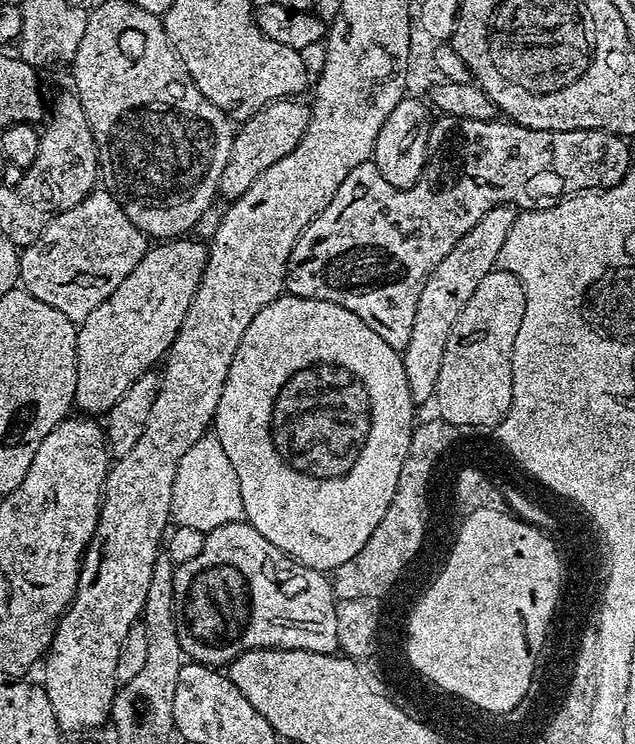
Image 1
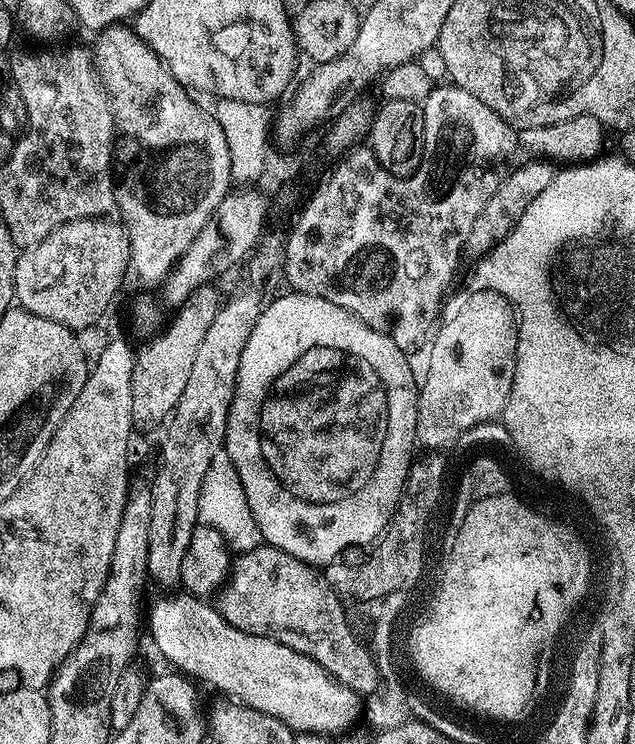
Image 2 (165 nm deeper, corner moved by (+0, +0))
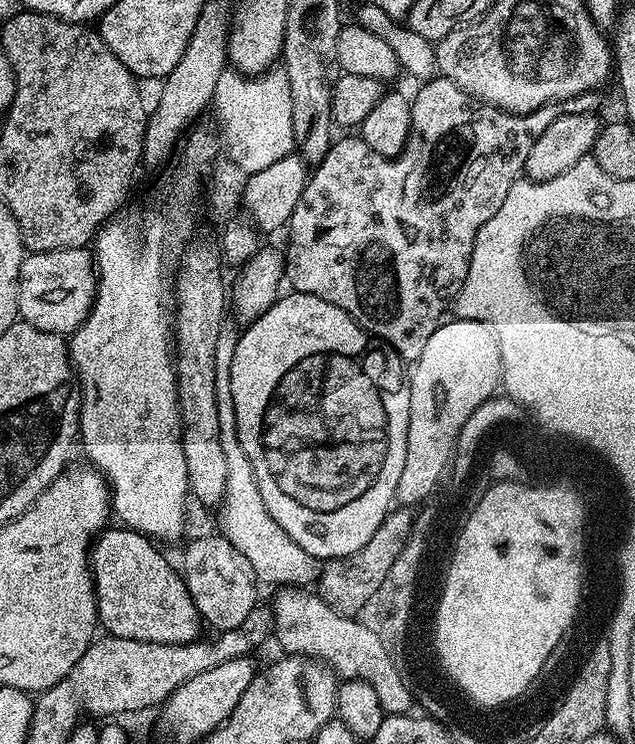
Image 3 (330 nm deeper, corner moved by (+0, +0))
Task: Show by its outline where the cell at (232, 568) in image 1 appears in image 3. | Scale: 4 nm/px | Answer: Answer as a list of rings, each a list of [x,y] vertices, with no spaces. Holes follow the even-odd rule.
[[[284,586],[270,602],[274,627],[274,640],[294,656],[308,656],[327,664],[341,681],[370,682],[378,694],[378,702],[385,714],[402,716],[414,708],[414,692],[387,654],[377,635],[360,624],[356,618],[340,616],[315,591]]]

